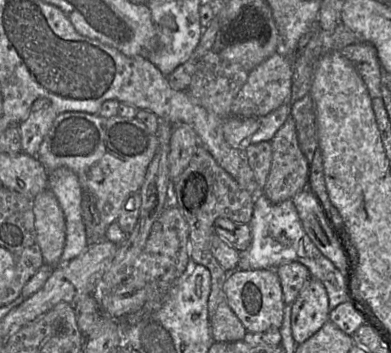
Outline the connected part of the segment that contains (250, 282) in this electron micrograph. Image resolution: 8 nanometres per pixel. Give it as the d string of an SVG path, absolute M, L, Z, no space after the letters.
M275 269L235 270L224 284L228 305L247 332L261 333L279 330L284 318L284 298L280 279Z

